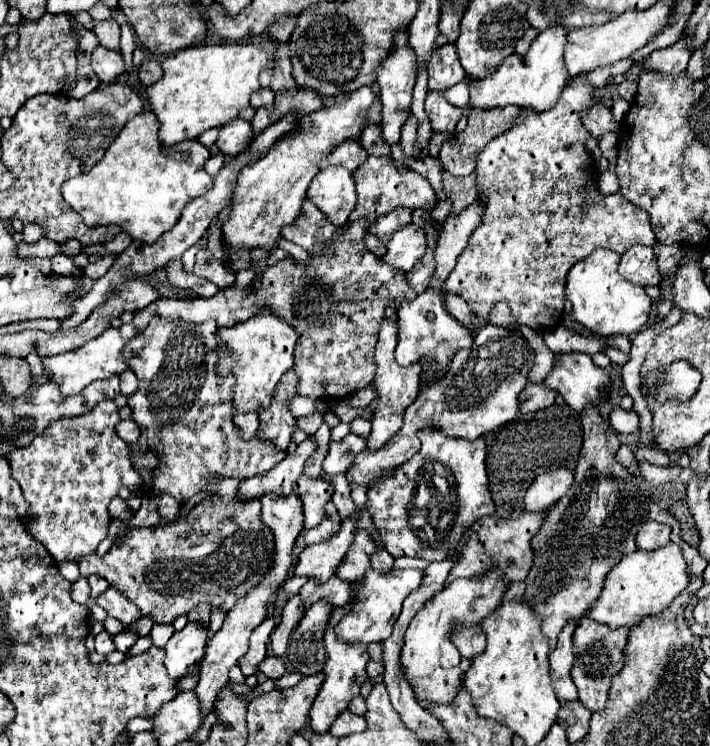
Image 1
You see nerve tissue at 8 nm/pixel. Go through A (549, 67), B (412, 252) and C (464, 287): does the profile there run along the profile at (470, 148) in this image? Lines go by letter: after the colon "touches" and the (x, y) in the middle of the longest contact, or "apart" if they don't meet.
A: touches (495, 106)
B: apart
C: touches (496, 137)

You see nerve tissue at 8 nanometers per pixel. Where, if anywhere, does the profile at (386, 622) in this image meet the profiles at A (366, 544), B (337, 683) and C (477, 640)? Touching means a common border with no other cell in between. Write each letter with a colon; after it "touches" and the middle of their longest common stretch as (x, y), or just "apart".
A: touches (363, 577)
B: touches (346, 640)
C: apart

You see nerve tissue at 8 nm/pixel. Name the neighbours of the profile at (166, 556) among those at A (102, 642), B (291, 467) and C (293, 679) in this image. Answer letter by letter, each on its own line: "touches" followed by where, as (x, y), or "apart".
A: apart
B: touches (246, 499)
C: apart

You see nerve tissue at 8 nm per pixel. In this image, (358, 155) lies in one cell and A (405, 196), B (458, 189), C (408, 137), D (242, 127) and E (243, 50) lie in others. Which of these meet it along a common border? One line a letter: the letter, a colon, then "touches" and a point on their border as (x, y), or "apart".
A: touches (362, 164)
B: apart
C: apart
D: apart
E: apart

